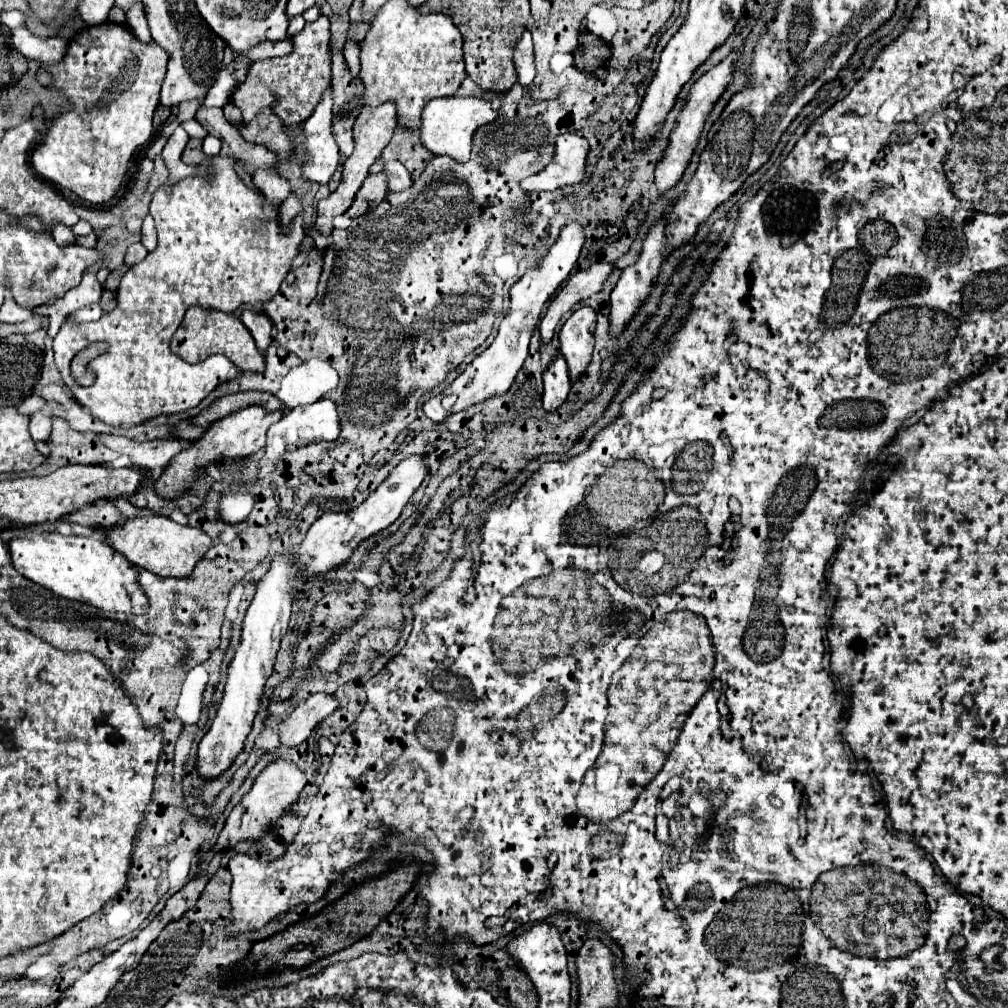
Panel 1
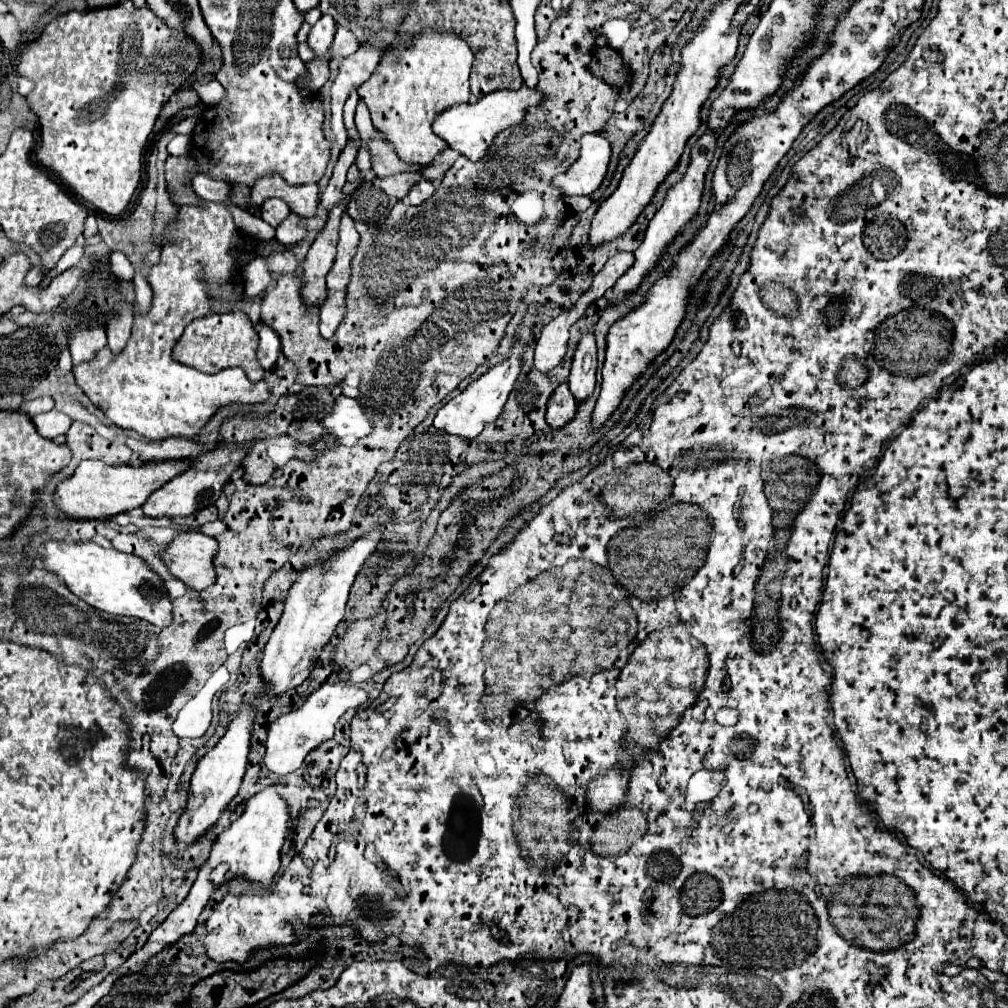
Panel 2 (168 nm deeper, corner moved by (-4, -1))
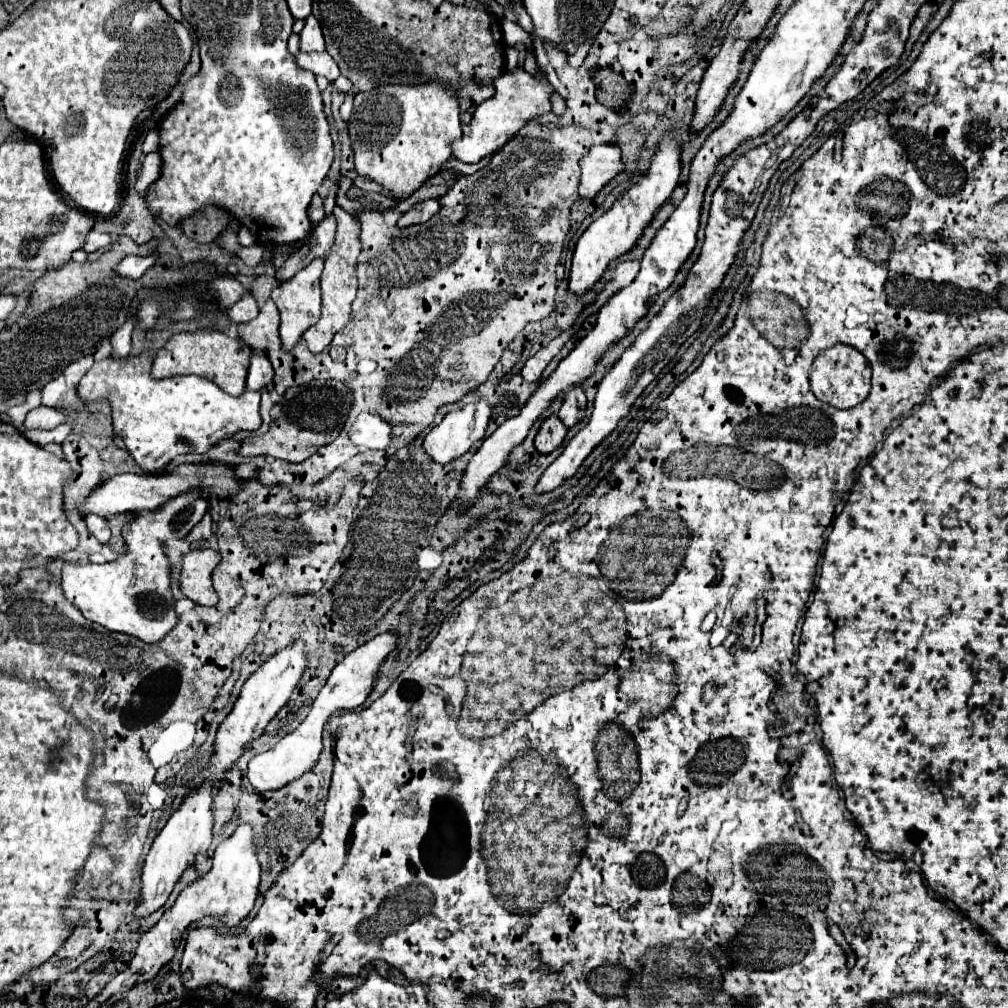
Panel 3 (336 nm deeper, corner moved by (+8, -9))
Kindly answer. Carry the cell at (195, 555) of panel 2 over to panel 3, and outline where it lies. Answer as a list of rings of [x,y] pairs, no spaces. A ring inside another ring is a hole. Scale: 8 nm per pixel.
[[[200,548],[188,554],[182,554],[182,570],[180,570],[180,588],[186,598],[200,606],[214,606],[218,596],[212,588],[210,574],[220,562],[220,554],[216,550]]]

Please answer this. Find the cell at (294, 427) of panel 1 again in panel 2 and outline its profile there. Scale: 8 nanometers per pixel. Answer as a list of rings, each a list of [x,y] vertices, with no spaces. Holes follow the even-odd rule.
[[[340,396],[328,410],[326,416],[320,420],[332,436],[344,438],[344,436],[358,436],[364,438],[372,432],[372,422],[364,414],[364,408],[358,400]]]

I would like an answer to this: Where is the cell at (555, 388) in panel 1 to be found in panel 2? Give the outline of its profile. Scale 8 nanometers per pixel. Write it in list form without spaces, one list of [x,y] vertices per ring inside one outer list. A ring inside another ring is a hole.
[[[560,384],[556,392],[548,400],[548,412],[546,412],[546,422],[550,428],[560,430],[564,428],[576,414],[578,404],[576,398],[572,398],[570,390],[566,384]]]

